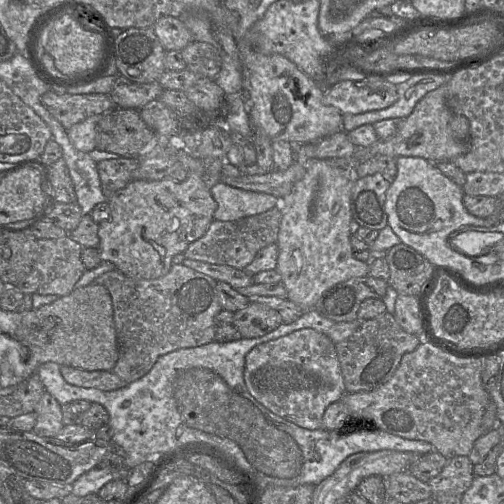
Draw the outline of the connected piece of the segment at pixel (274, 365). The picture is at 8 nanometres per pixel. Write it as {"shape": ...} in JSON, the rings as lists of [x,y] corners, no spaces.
{"shape":[[[312,328],[253,347],[245,357],[244,381],[249,393],[264,407],[309,430],[321,429],[327,407],[346,393],[336,345]]]}

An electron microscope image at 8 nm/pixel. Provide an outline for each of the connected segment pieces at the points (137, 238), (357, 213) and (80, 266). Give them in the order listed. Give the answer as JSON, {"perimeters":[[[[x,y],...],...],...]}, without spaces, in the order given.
{"perimeters":[[[[190,174],[182,182],[174,182],[166,178],[132,180],[107,201],[110,206],[110,216],[99,224],[98,230],[101,260],[113,263],[117,270],[130,278],[144,280],[157,279],[166,275],[173,265],[173,257],[184,253],[192,242],[206,233],[217,209],[216,201],[198,174]]],[[[380,173],[354,178],[350,198],[354,227],[380,231],[388,224],[385,199],[390,184]]],[[[69,234],[58,239],[38,240],[36,270],[41,275],[41,283],[37,293],[69,295],[86,271],[82,250]]]]}

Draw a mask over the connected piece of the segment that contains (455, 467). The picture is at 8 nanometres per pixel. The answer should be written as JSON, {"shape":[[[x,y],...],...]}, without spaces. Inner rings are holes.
{"shape":[[[455,456],[448,459],[442,471],[427,483],[433,495],[439,493],[462,495],[474,479],[474,464],[468,456]]]}

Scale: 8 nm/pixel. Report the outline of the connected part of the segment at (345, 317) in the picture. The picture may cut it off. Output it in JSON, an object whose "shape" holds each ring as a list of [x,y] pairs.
{"shape":[[[370,276],[351,278],[326,291],[314,306],[322,317],[338,322],[358,319],[358,309],[365,299],[382,299],[388,284]]]}

